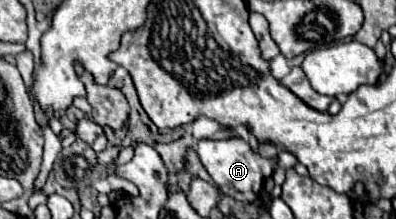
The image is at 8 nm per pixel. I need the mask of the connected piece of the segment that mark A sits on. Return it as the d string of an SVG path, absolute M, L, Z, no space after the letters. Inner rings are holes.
M229 138L229 140L199 140L197 154L215 180L215 184L231 198L239 202L253 202L253 194L259 194L263 180L273 174L277 168L277 160L267 160L259 154L255 154L251 148L247 148L247 142L241 138Z

